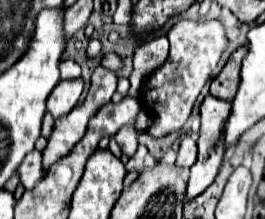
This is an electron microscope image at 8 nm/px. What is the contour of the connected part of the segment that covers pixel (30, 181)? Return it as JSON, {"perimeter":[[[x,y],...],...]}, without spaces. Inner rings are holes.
{"perimeter":[[[33,150],[31,154],[27,154],[27,158],[21,162],[17,174],[19,174],[21,186],[25,190],[31,190],[43,176],[43,172],[41,172],[41,152]]]}

